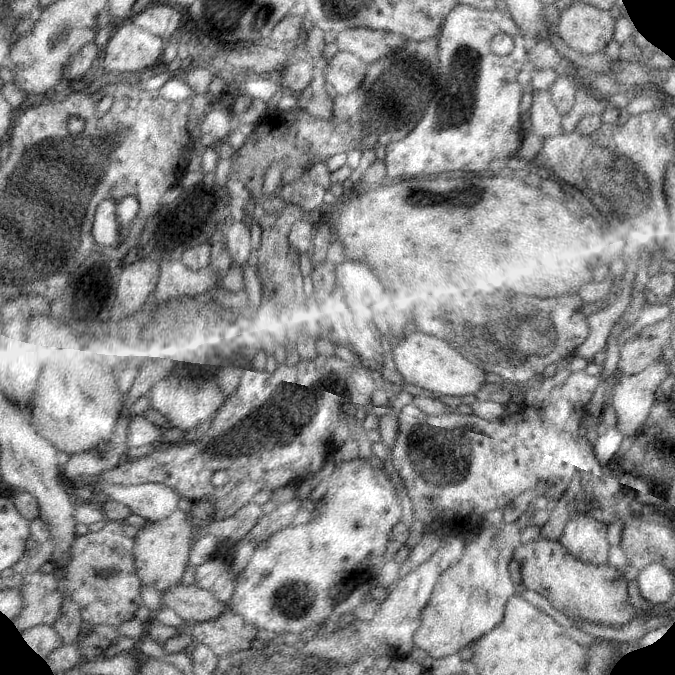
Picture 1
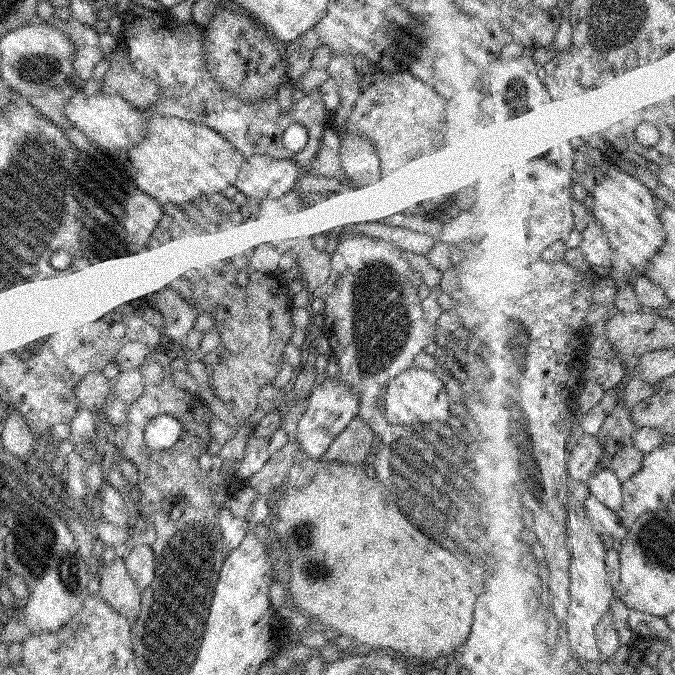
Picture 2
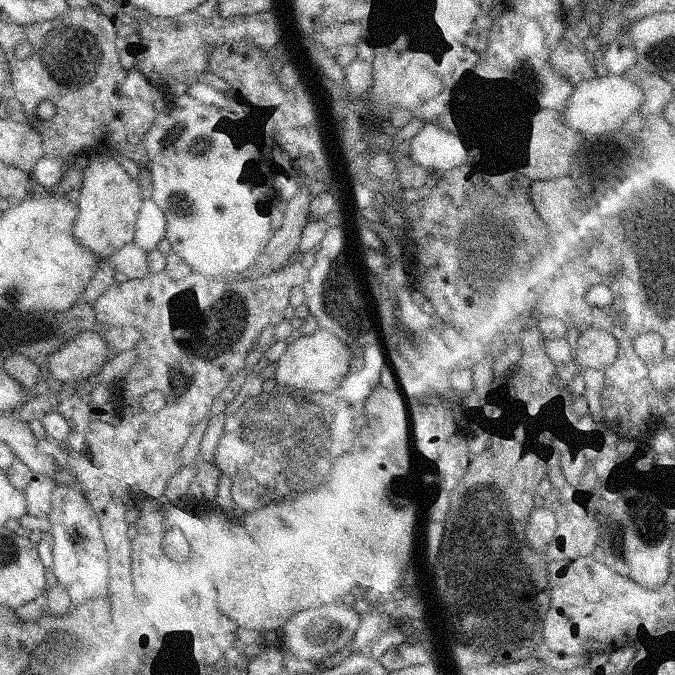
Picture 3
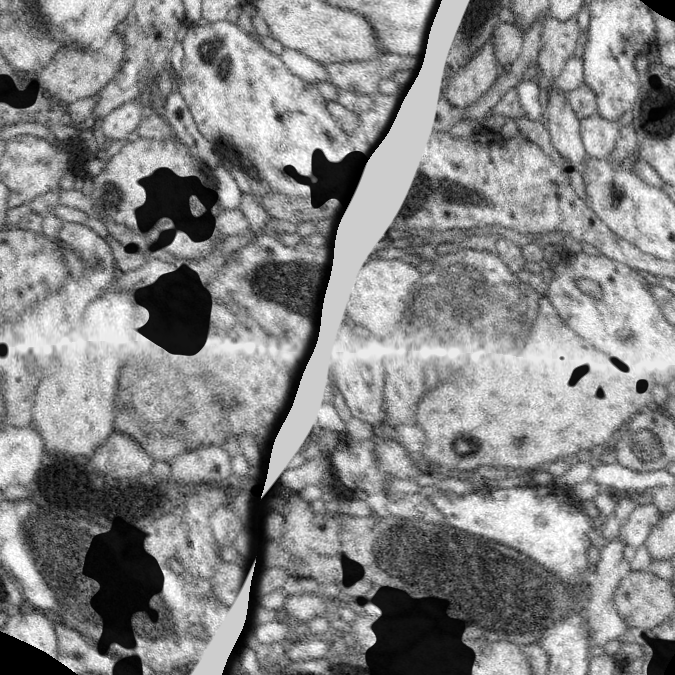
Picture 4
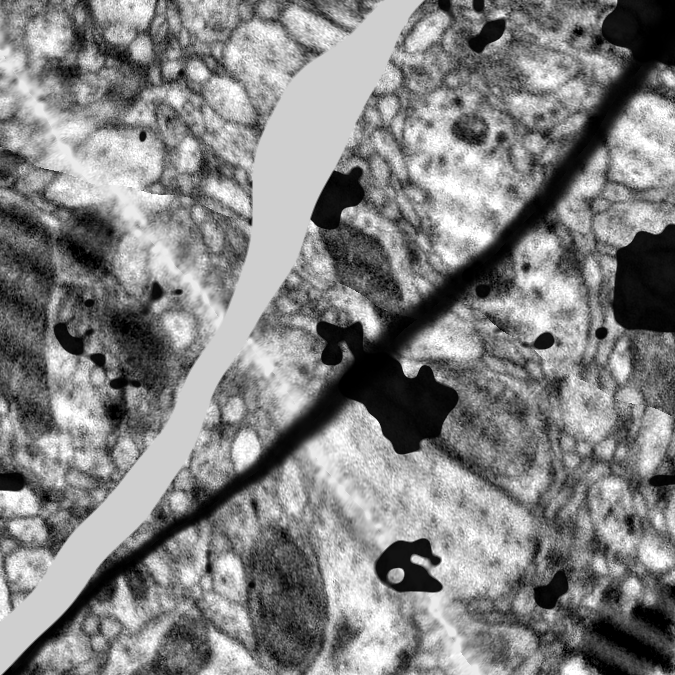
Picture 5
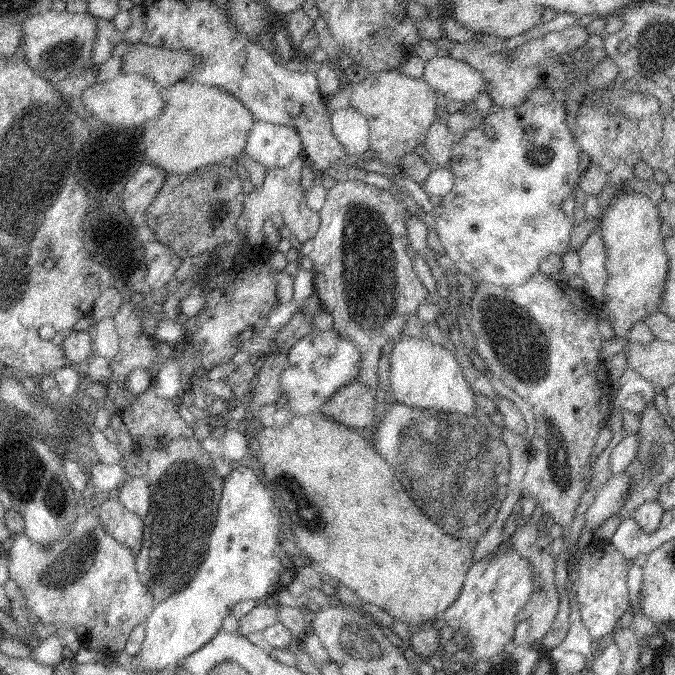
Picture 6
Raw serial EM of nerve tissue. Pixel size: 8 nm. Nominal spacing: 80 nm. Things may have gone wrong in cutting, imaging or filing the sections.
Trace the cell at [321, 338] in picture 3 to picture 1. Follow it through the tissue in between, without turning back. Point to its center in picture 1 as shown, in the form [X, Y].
[432, 363]

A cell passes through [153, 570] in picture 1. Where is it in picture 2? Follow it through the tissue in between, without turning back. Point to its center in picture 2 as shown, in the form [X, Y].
[403, 117]

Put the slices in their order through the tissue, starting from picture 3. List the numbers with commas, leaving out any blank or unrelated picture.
3, 4, 2, 6, 5, 1

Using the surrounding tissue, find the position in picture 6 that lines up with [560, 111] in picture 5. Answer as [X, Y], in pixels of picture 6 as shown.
[618, 160]

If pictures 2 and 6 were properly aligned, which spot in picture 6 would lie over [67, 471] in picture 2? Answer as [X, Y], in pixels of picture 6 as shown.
[56, 420]

